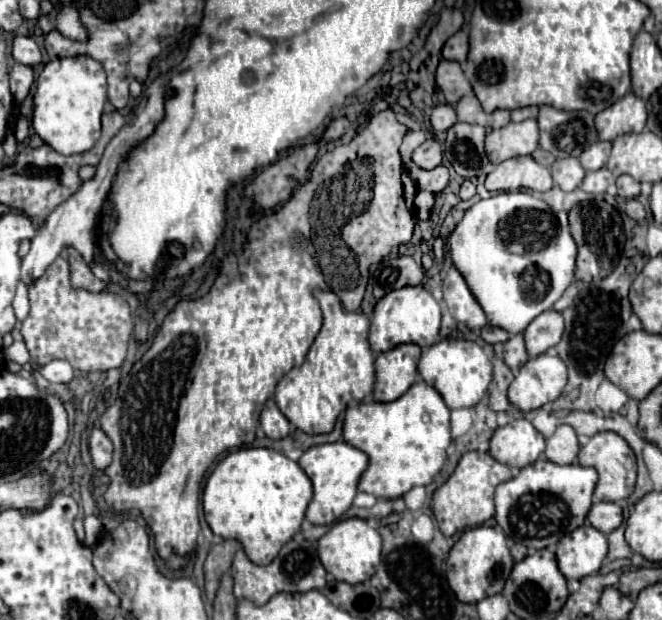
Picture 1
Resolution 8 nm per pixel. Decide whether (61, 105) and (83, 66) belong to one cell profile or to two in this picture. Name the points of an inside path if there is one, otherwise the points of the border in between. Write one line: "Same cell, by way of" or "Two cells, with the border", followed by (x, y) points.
Same cell, by way of (69, 85)

